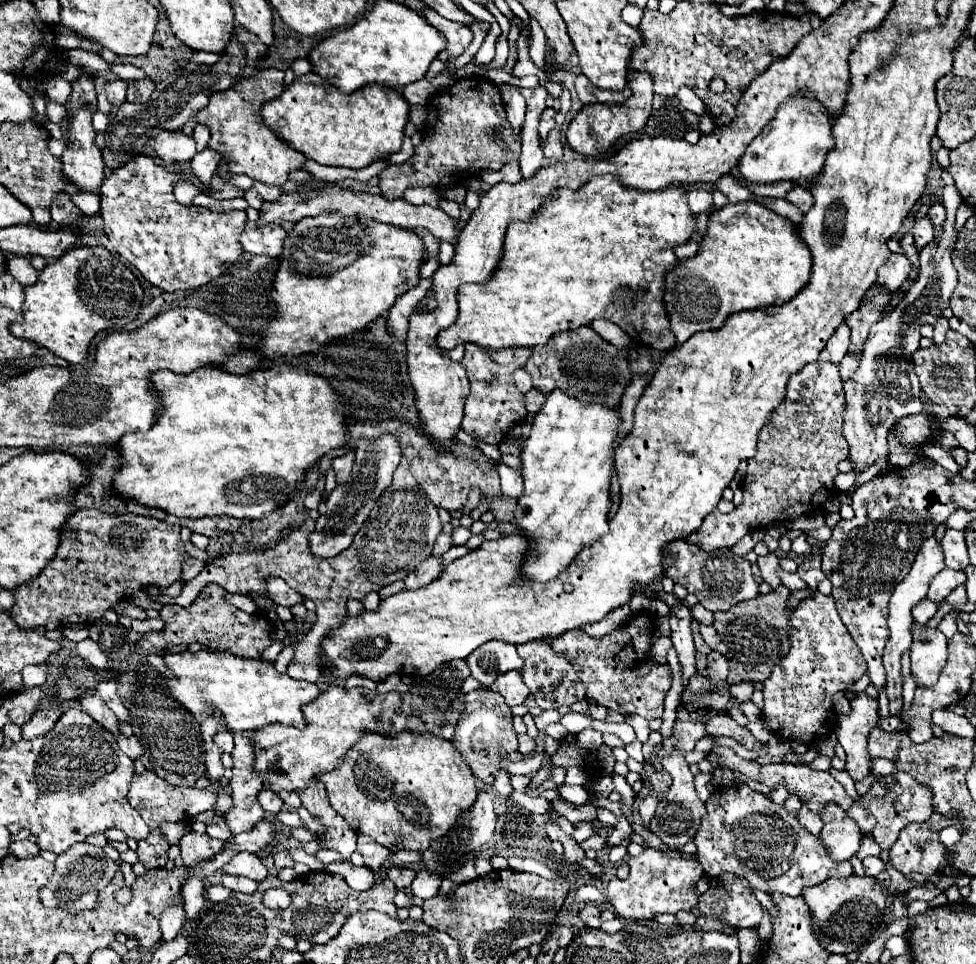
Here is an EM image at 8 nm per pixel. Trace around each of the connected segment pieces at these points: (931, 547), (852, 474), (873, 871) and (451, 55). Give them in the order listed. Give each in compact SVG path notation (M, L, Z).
M934 537L926 539L922 549L918 551L916 555L916 561L910 569L910 573L904 577L904 581L900 581L892 593L892 599L890 599L890 617L888 617L888 627L890 627L890 639L886 643L886 649L884 649L884 669L886 669L886 675L888 675L888 681L886 681L886 693L888 693L888 699L890 699L890 715L900 715L900 707L902 707L902 679L900 679L900 657L906 649L910 649L912 644L912 635L910 627L914 625L914 619L912 619L912 609L916 603L920 603L924 597L926 597L926 591L928 591L928 585L932 581L932 577L936 573L940 573L944 569L944 559L942 559L942 551L940 551L940 545L936 543Z
M851 470L847 473L839 473L834 479L834 485L839 492L847 492L856 480L859 472Z
M866 857L862 863L864 863L866 875L870 875L870 877L876 877L880 871L886 869L886 867L884 867L884 861L882 861L880 857Z
M426 7L426 11L424 11L424 17L426 17L426 21L428 21L432 27L436 27L436 29L446 37L446 41L448 41L446 49L438 55L438 59L440 59L442 63L452 63L452 61L456 61L456 59L466 51L466 47L472 43L472 31L470 31L468 25L462 25L462 23L456 23L456 21L448 21L448 19L440 17L436 11L432 11L432 9L428 9L428 7Z

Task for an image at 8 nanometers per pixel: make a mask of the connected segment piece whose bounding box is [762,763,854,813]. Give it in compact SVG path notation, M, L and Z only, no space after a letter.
M770 763L762 767L764 785L774 789L782 781L790 793L796 793L802 801L808 801L808 807L814 813L820 813L830 801L840 805L844 811L848 811L854 803L844 787L828 771L812 771L806 765L798 767L790 763Z

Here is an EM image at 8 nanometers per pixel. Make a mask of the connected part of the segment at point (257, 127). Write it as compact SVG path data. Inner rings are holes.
M274 67L262 69L248 79L240 79L240 83L236 83L228 91L212 93L208 107L200 111L200 117L196 117L196 121L204 123L212 133L210 147L230 159L232 173L244 173L256 181L262 181L264 185L278 187L288 181L292 171L302 169L302 165L308 161L306 155L300 155L300 151L282 145L280 139L262 123L260 117L260 107L276 99L284 91L282 79L284 71Z

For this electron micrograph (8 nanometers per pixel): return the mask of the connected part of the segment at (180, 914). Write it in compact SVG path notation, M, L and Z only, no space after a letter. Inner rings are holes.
M178 903L174 907L170 907L168 911L164 911L162 919L160 919L160 927L162 927L162 941L170 943L172 939L176 939L178 931L182 929L184 923L184 907Z

